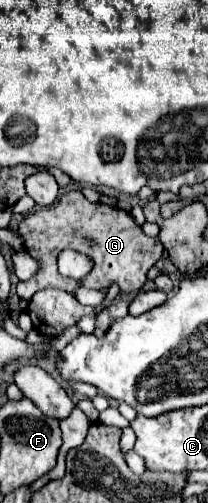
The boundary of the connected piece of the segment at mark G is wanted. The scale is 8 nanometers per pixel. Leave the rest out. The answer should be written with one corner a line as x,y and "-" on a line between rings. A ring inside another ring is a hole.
69,191
57,205
25,215
17,227
17,235
23,239
25,249
41,263
41,271
33,279
17,285
17,295
25,301
47,287
57,287
71,293
79,287
87,287
105,293
115,283
123,293
139,291
147,281
147,271
161,259
164,251
159,237
147,237
127,211
111,209
101,203
89,203
81,191
-
63,249
85,253
95,263
93,271
73,285
69,285
57,271
57,255

